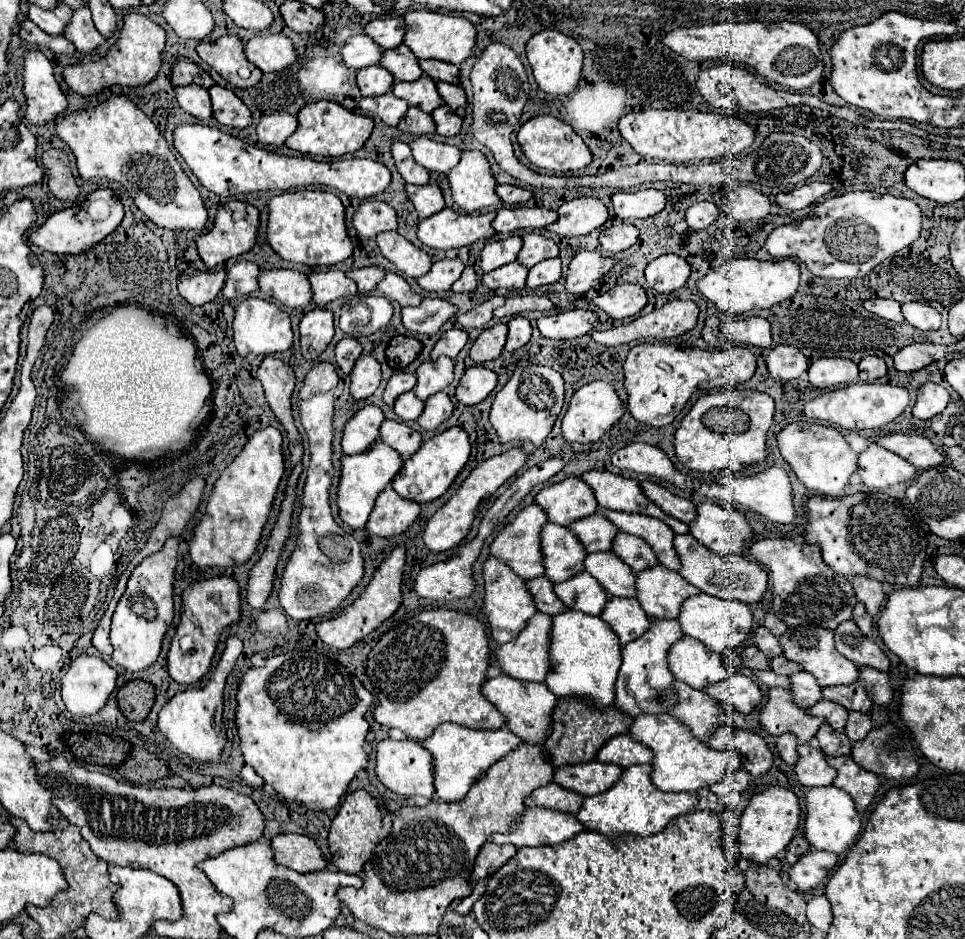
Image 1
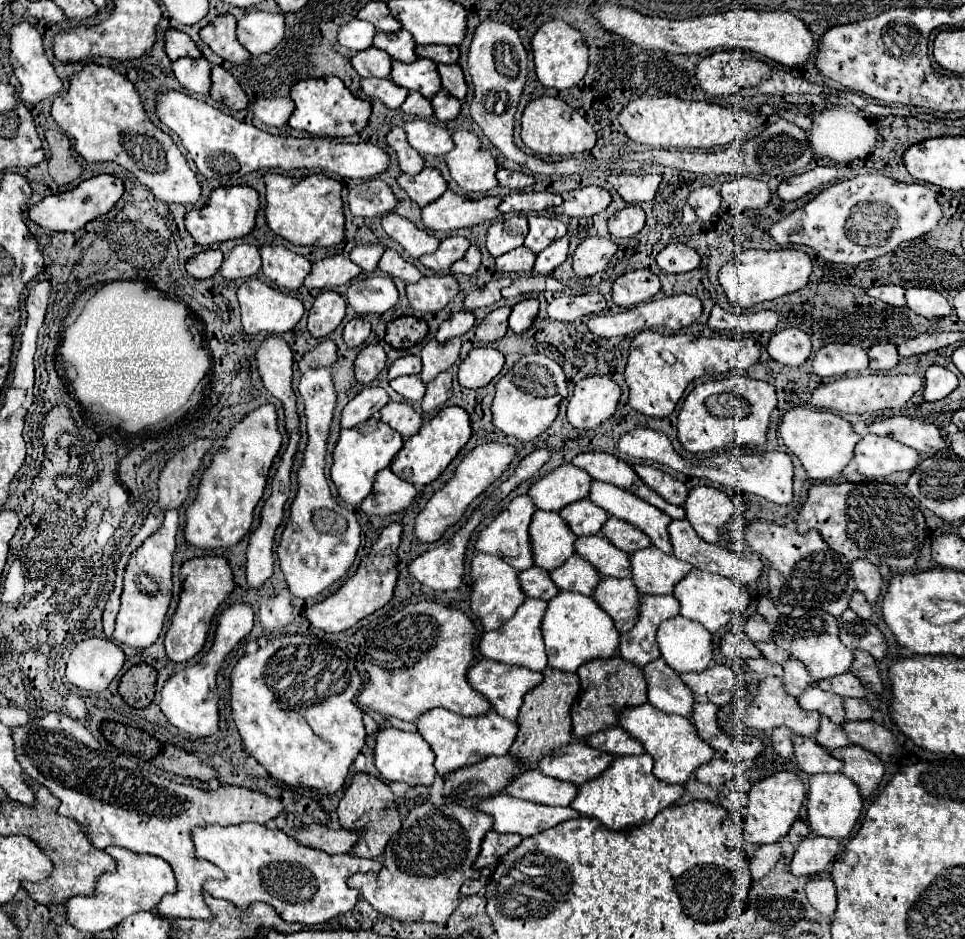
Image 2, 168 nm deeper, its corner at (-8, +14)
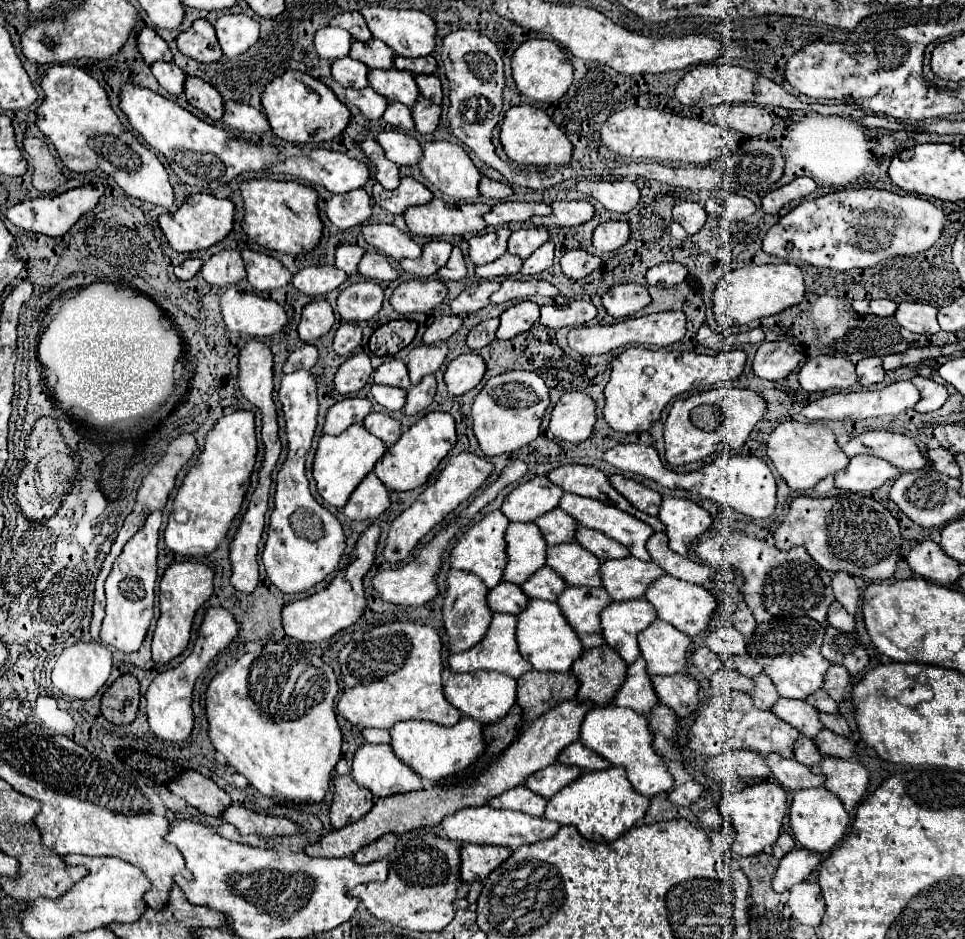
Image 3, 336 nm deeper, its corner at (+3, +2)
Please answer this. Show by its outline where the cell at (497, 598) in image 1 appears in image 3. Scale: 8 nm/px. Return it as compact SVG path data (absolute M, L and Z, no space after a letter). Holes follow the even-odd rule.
M462 571L446 573L442 623L446 629L450 653L460 653L474 647L486 635L486 627L490 625L490 617L492 617L492 611L486 605L486 595L488 595L486 585L482 585L482 581L474 577L474 573L462 573Z

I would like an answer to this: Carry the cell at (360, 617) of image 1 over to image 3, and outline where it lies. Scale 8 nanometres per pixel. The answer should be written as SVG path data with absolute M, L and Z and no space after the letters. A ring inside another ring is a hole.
M370 525L360 535L360 539L354 547L354 555L352 555L354 559L350 561L350 565L344 571L340 571L328 587L324 587L322 591L316 591L310 597L292 601L292 603L282 607L282 629L286 635L290 635L298 641L310 641L310 643L312 641L324 641L324 639L330 639L332 635L336 635L340 629L346 629L360 619L360 615L366 609L362 577L366 575L366 571L374 563L374 551L376 551L378 535L380 535L380 527Z

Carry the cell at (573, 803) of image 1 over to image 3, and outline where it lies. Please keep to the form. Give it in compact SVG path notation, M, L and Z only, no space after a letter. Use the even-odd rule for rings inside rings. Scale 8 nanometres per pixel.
M518 785L512 787L508 791L504 791L502 795L496 795L488 801L490 807L494 809L510 809L510 811L520 811L520 813L528 813L532 817L542 817L544 809L546 809L546 799L532 793L528 787Z

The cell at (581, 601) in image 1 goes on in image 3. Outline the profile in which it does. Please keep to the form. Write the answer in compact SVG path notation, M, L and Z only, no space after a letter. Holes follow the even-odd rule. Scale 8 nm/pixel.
M542 567L528 581L524 581L520 587L530 599L556 601L558 595L562 593L562 589L566 587L566 583L550 567Z

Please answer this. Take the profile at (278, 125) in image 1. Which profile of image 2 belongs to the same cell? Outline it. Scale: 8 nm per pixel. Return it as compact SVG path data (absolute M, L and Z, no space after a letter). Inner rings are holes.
M273 97L273 99L261 99L253 105L255 117L273 127L285 127L291 113L293 113L293 101L289 97Z

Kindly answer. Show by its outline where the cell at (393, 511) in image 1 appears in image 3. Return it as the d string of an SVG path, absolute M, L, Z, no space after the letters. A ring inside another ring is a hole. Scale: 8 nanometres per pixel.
M368 473L358 485L358 489L354 489L350 501L342 511L348 519L364 521L364 519L380 517L388 507L390 507L388 489L374 473Z

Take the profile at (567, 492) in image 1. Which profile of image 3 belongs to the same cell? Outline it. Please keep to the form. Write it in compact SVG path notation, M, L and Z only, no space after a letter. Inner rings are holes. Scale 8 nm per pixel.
M534 477L528 483L518 485L510 495L506 495L500 511L510 521L534 521L558 507L562 493L564 491L546 477Z

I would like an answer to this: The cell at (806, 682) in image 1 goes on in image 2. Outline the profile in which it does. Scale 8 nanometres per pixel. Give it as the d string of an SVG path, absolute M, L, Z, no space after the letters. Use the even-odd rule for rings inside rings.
M797 659L785 661L785 663L783 663L783 671L785 671L783 683L785 683L785 689L787 689L789 695L799 697L809 685L815 683L815 681L811 679L811 675L809 675L809 669L807 669L801 661L797 661Z

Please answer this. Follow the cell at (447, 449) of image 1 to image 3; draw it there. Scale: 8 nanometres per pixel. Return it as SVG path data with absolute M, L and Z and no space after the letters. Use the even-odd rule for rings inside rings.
M426 413L420 421L416 421L408 431L400 435L400 439L386 451L386 455L374 467L376 477L394 491L410 491L426 483L428 475L438 467L438 463L448 455L452 445L456 443L454 417L450 413Z

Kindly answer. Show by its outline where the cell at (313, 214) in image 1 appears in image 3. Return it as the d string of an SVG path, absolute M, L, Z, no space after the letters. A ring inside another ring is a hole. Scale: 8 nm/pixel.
M248 179L240 183L244 199L244 233L260 247L280 253L306 253L314 249L322 237L322 221L318 217L318 195L312 187L296 181L274 181L274 179Z

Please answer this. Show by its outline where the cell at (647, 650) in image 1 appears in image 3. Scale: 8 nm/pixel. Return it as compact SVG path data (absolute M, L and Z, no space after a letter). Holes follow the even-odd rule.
M630 599L620 603L612 601L600 613L600 627L606 643L618 649L626 663L634 663L634 659L640 655L636 635L654 619L656 613L646 599Z

